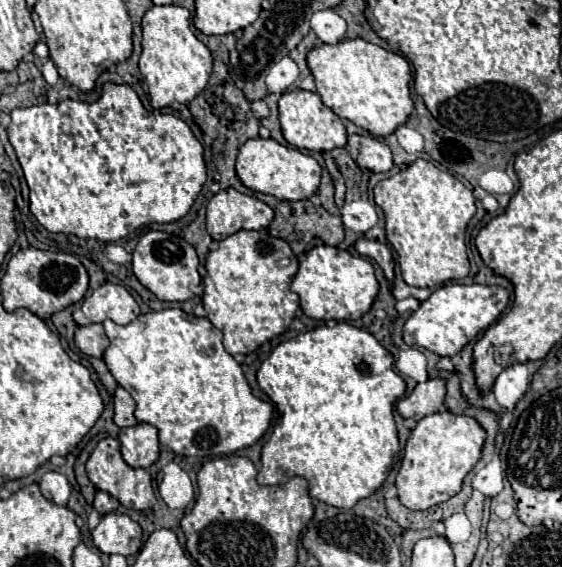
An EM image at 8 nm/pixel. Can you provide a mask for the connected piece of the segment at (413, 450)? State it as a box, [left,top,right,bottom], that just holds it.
[395,411,485,511]

